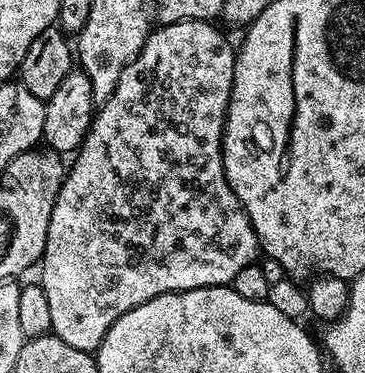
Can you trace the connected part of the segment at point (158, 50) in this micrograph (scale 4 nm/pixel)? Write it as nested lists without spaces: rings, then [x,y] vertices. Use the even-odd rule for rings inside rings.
[[[182,20],[179,23],[156,27],[148,36],[143,49],[128,62],[125,70],[121,70],[121,78],[117,78],[113,94],[98,107],[83,145],[74,153],[75,161],[72,164],[70,161],[66,169],[63,185],[55,199],[53,214],[49,218],[49,234],[41,261],[41,283],[45,290],[45,298],[49,298],[51,332],[57,338],[61,338],[61,342],[66,342],[68,346],[73,346],[77,350],[98,353],[105,334],[113,326],[113,322],[121,318],[121,314],[161,294],[230,286],[233,278],[237,278],[237,273],[245,270],[245,266],[256,263],[260,255],[257,234],[237,194],[233,194],[223,169],[223,127],[233,86],[237,48],[234,43],[231,45],[215,26],[214,23],[205,20]]]

